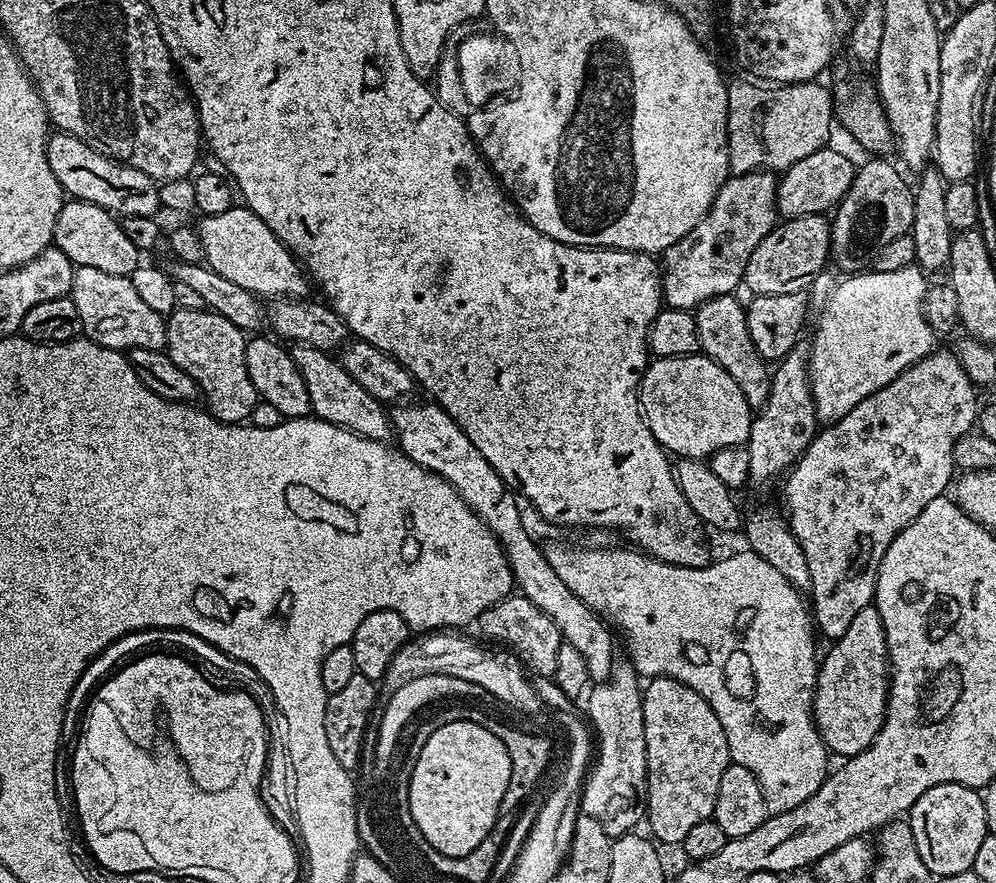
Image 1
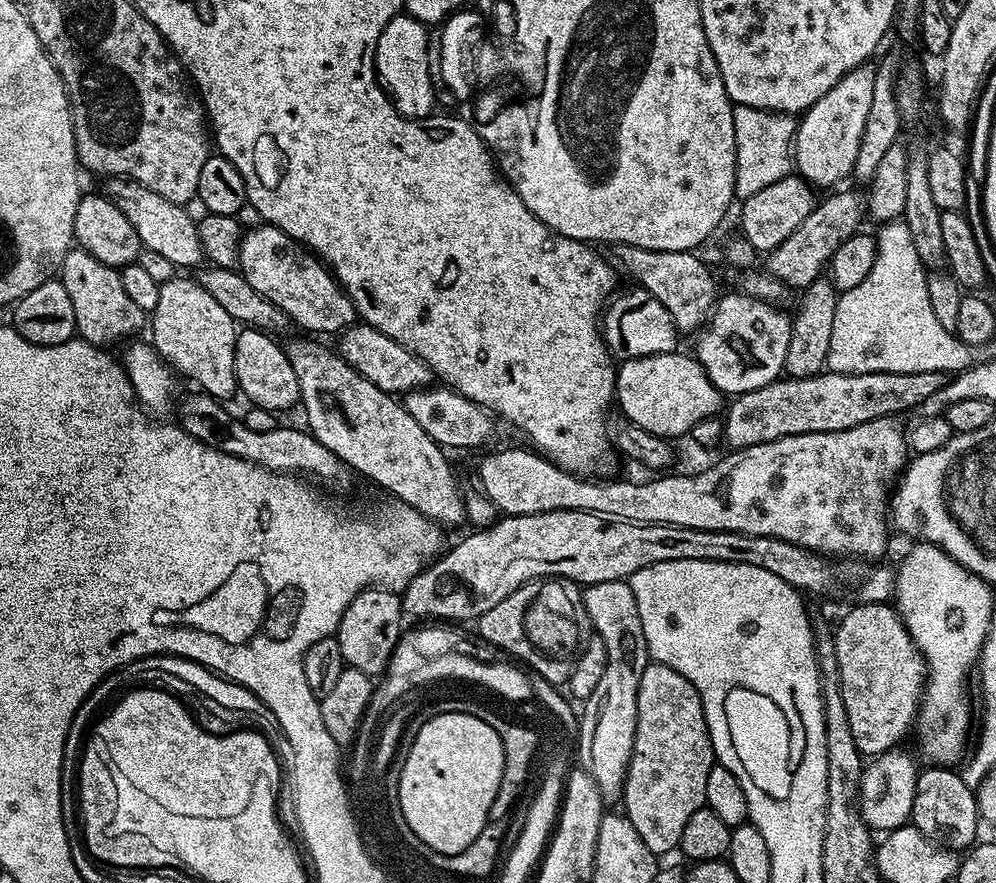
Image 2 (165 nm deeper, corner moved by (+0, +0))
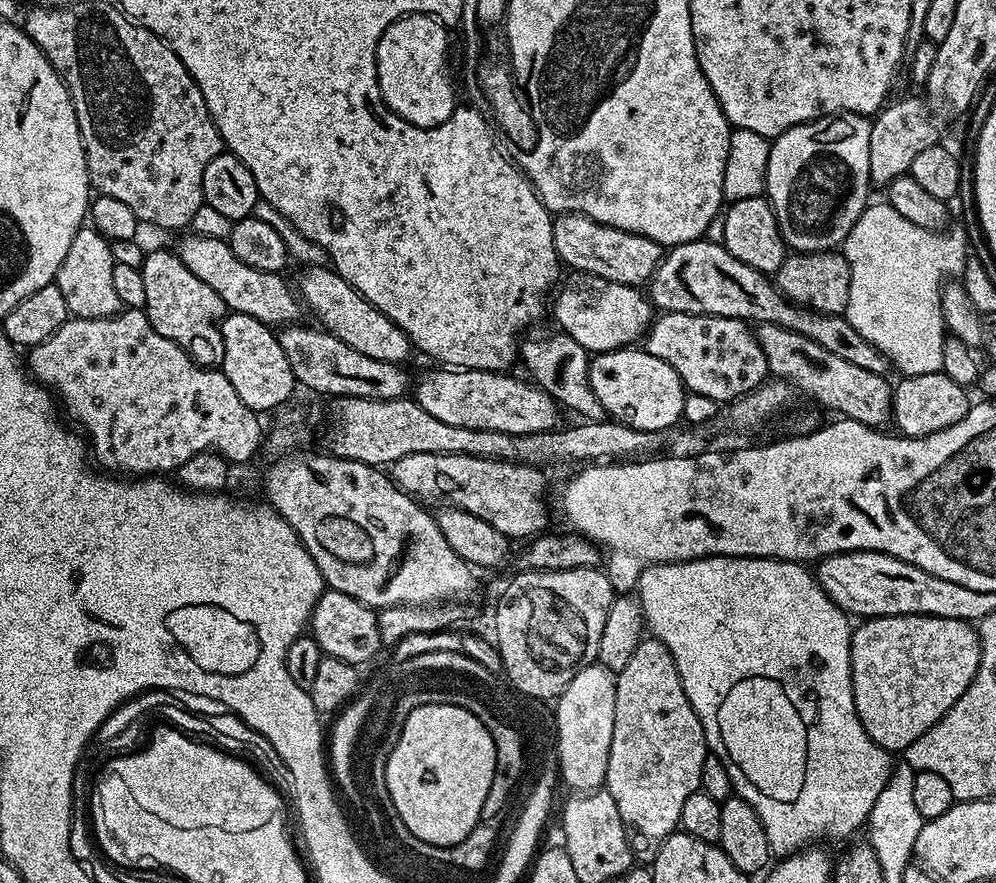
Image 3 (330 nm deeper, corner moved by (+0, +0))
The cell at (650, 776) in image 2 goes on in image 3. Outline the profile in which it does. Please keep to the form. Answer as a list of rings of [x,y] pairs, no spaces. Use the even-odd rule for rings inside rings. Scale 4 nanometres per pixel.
[[[641,639],[630,662],[615,673],[614,734],[608,755],[606,791],[614,798],[628,832],[628,845],[641,865],[651,865],[662,842],[680,828],[682,805],[700,787],[702,762],[710,749],[702,722],[682,690],[674,658],[662,641]]]

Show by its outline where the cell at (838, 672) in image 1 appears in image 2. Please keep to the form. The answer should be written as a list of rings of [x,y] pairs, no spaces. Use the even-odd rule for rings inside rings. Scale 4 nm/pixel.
[[[860,602],[857,603],[857,605],[857,608],[850,609],[849,612],[841,618],[840,624],[838,620],[834,628],[836,633],[836,649],[838,650],[838,674],[842,682],[842,702],[846,702],[846,714],[850,718],[850,731],[854,733],[854,742],[858,742],[858,750],[863,752],[865,757],[875,758],[883,754],[883,752],[893,751],[893,749],[899,745],[896,743],[898,743],[907,732],[911,733],[913,731],[916,722],[916,714],[920,710],[920,701],[924,699],[926,661],[924,655],[920,653],[920,647],[912,641],[899,612],[896,611],[891,603],[866,604]]]

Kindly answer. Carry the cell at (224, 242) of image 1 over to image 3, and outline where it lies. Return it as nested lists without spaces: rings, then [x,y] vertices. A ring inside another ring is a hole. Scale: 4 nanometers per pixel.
[[[331,267],[303,269],[298,284],[298,296],[310,311],[316,315],[315,323],[334,338],[346,342],[346,346],[354,346],[361,354],[370,358],[378,358],[378,362],[390,362],[403,365],[408,355],[413,355],[412,343],[408,335],[400,329],[382,310],[378,310],[369,300],[362,298],[350,282],[346,282]]]

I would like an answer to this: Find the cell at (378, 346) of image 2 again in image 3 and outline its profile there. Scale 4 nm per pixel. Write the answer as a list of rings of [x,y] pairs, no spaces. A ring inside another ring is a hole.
[[[447,366],[435,370],[437,372],[428,372],[420,381],[415,381],[414,399],[422,410],[426,410],[426,414],[434,414],[434,418],[449,426],[498,430],[506,434],[538,434],[551,432],[561,423],[560,405],[550,394],[527,379],[524,381],[516,376],[508,376],[512,374],[507,371],[483,372],[473,368],[453,370]]]

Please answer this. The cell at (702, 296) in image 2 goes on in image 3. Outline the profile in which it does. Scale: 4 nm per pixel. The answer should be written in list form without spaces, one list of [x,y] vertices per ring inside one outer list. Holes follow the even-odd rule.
[[[573,212],[557,215],[552,221],[552,233],[554,250],[560,255],[561,265],[573,272],[594,274],[619,284],[647,285],[666,253],[661,244],[642,234],[630,234],[626,230],[599,224]]]

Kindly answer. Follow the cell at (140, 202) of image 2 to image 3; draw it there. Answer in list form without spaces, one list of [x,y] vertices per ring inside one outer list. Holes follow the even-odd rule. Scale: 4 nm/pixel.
[[[188,234],[178,247],[178,255],[182,266],[186,266],[190,274],[206,282],[206,286],[210,286],[210,290],[222,298],[228,312],[250,314],[250,318],[258,318],[269,326],[288,326],[299,321],[296,319],[300,316],[300,308],[302,312],[302,304],[293,285],[291,288],[281,273],[254,270],[254,266],[246,266],[246,262],[241,262],[234,255],[234,250],[230,250],[227,240]]]

